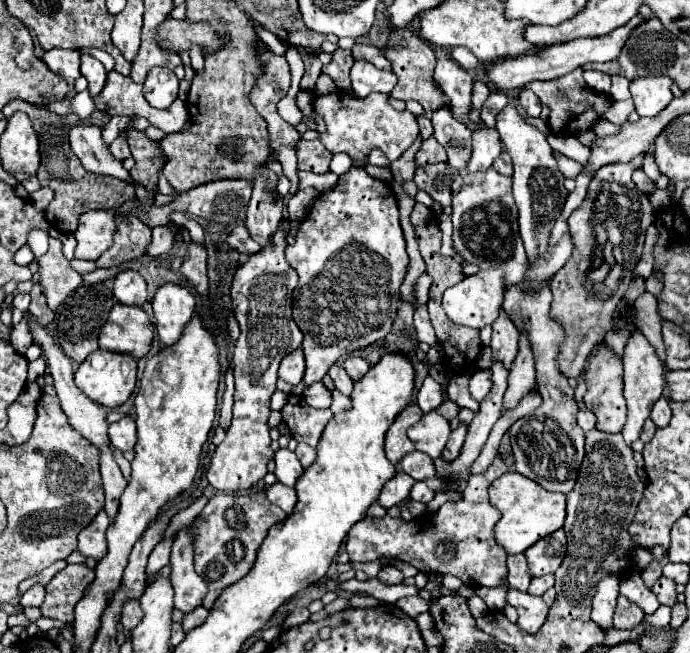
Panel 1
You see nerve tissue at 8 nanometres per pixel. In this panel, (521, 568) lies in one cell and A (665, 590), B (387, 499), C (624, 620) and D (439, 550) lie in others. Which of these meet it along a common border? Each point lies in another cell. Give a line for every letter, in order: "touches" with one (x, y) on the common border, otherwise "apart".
A: apart
B: apart
C: apart
D: touches (507, 567)

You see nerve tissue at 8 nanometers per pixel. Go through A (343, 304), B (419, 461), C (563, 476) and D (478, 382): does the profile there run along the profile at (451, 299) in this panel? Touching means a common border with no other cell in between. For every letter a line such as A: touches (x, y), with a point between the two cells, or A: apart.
A: apart
B: apart
C: touches (503, 299)
D: apart

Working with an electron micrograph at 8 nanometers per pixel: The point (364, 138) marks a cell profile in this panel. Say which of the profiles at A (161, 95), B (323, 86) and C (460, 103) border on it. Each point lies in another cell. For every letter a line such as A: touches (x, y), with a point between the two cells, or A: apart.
A: apart
B: touches (327, 94)
C: apart

